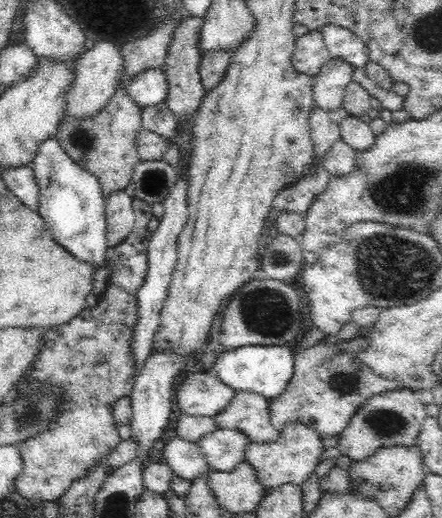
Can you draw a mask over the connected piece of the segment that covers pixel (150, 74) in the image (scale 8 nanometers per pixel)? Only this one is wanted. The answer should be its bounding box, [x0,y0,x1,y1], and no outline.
[126,66,167,108]

